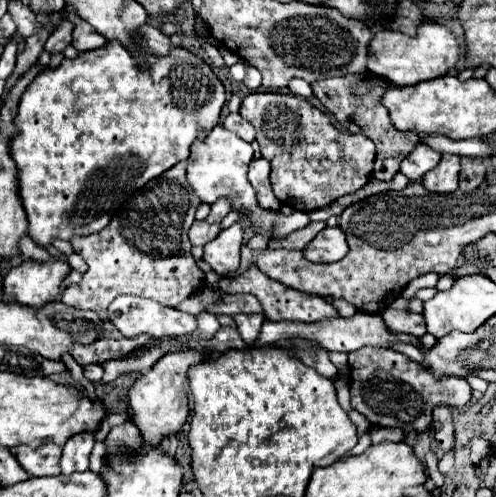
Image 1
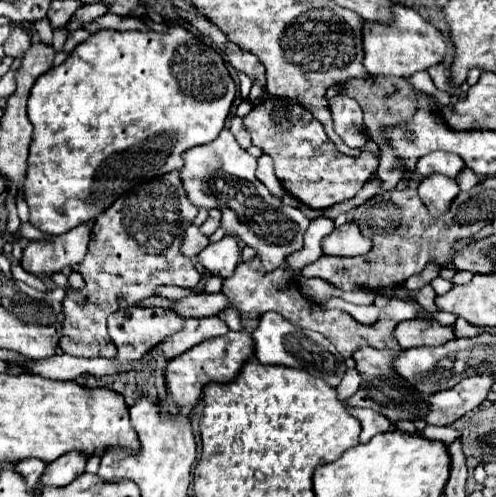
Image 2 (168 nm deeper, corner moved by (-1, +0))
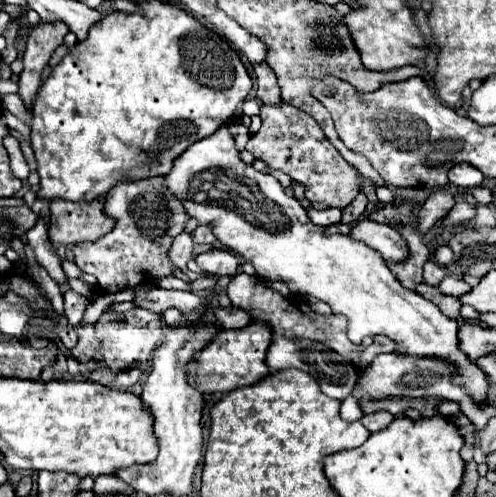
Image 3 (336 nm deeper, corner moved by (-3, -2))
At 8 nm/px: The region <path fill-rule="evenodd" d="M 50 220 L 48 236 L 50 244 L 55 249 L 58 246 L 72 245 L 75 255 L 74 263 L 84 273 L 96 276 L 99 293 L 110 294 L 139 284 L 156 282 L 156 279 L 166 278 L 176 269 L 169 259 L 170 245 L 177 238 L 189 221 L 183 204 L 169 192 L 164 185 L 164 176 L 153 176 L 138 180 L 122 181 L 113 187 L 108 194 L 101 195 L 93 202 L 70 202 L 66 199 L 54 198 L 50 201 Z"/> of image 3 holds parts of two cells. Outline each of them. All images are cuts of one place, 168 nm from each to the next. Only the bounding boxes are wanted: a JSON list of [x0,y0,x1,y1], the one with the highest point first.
[[72,176,190,294],[48,194,115,249]]

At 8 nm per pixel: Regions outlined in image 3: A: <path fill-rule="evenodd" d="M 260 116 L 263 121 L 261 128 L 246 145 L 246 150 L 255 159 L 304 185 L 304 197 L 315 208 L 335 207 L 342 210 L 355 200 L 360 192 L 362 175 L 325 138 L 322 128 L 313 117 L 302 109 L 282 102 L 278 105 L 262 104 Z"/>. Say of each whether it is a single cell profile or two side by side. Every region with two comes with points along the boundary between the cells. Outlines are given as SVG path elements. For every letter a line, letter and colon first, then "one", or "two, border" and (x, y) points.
A: one

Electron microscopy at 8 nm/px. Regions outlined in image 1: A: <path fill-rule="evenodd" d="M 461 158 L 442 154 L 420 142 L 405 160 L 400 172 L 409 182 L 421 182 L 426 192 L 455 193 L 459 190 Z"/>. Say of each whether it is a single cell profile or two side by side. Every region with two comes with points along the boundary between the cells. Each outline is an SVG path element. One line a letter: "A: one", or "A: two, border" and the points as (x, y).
A: two, border (443, 154), (441, 159), (420, 180)

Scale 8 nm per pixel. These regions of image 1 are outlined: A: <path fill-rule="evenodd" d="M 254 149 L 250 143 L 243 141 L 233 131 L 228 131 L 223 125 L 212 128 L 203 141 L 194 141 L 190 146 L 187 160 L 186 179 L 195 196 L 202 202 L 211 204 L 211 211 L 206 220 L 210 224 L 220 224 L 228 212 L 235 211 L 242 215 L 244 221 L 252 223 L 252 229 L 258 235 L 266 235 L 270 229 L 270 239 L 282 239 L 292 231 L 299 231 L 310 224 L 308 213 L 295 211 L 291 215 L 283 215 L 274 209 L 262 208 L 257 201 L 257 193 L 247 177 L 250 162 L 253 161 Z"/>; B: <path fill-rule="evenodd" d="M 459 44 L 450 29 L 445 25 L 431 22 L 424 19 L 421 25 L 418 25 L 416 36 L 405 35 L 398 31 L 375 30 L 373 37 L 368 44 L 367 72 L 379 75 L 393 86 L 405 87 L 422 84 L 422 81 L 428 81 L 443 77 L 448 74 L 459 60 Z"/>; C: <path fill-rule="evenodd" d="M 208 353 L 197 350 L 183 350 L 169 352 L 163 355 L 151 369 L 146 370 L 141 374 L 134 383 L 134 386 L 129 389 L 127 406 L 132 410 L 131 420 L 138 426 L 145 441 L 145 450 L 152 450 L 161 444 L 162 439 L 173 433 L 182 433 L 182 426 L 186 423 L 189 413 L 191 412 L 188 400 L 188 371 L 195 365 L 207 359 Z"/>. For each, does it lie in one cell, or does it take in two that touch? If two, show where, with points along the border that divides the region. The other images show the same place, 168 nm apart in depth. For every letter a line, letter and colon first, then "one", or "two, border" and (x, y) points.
A: two, border (211, 204), (224, 197), (229, 201), (231, 210)
B: one
C: one

